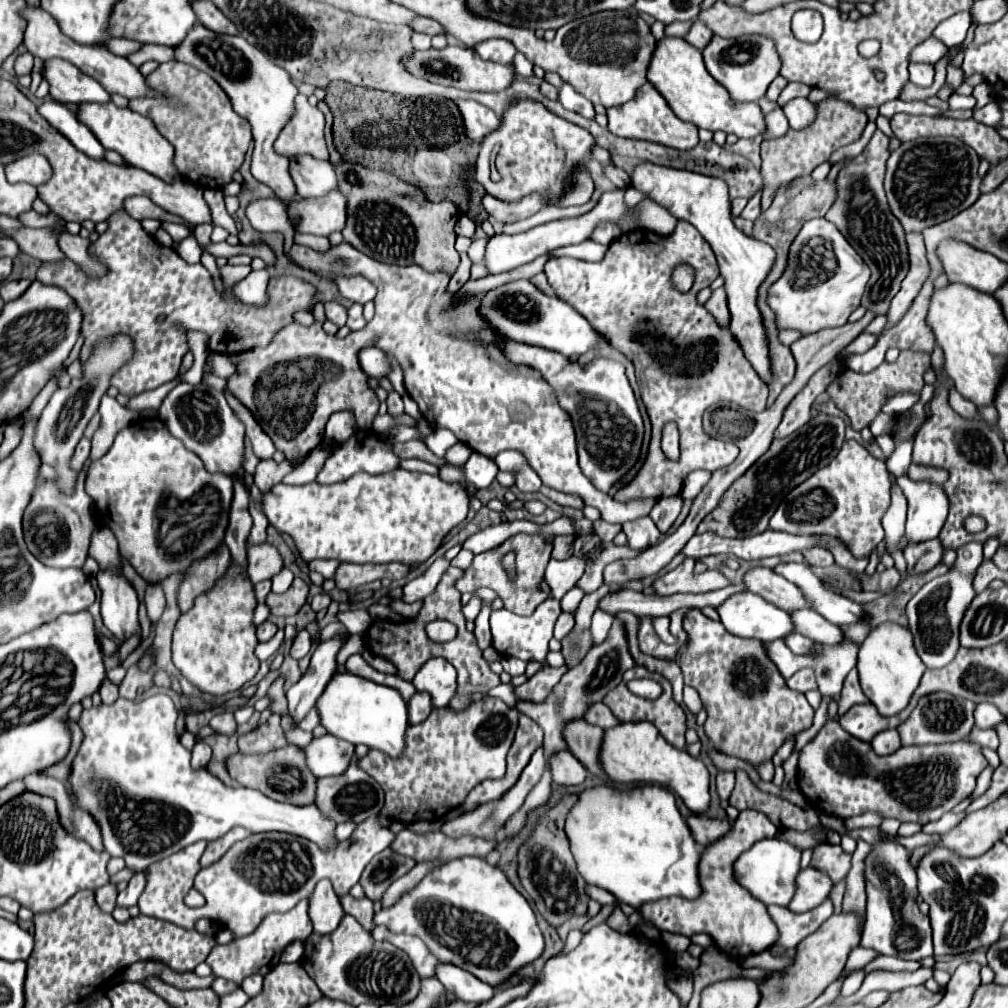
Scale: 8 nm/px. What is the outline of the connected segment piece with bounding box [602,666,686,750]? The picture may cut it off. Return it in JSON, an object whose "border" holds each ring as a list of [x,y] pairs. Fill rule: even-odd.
{"border":[[[634,666],[634,668],[630,668],[630,670],[624,674],[622,684],[618,684],[614,690],[610,690],[610,694],[606,694],[606,698],[604,698],[602,702],[604,702],[604,704],[610,708],[610,712],[618,718],[618,722],[648,720],[648,722],[652,722],[652,724],[658,728],[658,732],[662,734],[662,738],[664,738],[668,744],[672,744],[674,748],[680,748],[680,750],[686,748],[686,742],[684,742],[686,716],[684,716],[684,710],[674,702],[674,698],[672,698],[672,686],[670,686],[670,682],[668,682],[662,674],[650,672],[650,670],[646,670],[644,666]],[[634,678],[654,678],[654,680],[660,682],[662,688],[664,688],[662,696],[660,696],[658,700],[646,700],[646,698],[638,698],[638,696],[634,696],[634,694],[626,688],[626,682],[630,682],[630,680],[634,680]]]}

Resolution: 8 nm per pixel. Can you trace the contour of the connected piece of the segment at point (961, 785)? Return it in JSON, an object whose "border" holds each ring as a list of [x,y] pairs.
{"border":[[[828,720],[818,734],[800,750],[798,758],[798,788],[816,810],[822,810],[830,816],[838,816],[842,820],[850,816],[858,816],[870,810],[878,810],[884,816],[894,816],[900,822],[918,822],[928,824],[932,820],[942,818],[950,812],[956,804],[966,800],[972,790],[976,788],[978,774],[988,766],[988,760],[982,754],[982,746],[970,740],[962,742],[948,742],[948,744],[934,744],[934,746],[908,746],[900,748],[890,756],[878,756],[868,742],[862,742],[848,732],[836,720]]]}

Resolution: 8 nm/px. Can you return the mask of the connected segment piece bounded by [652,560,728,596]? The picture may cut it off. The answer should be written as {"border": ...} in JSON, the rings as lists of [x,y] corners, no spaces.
{"border":[[[686,560],[678,568],[666,572],[656,578],[652,588],[658,596],[668,596],[676,592],[710,592],[718,588],[726,588],[728,580],[718,570],[706,570],[702,574],[694,574],[694,560]]]}

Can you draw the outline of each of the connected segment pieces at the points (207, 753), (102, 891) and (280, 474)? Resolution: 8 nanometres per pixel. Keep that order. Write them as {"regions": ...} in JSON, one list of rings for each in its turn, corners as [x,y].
{"regions":[[[[196,742],[194,750],[192,750],[192,766],[194,766],[194,770],[206,768],[210,756],[212,756],[212,748],[208,744],[204,744],[204,742]]],[[[114,884],[100,886],[98,892],[94,890],[94,896],[98,898],[96,902],[98,902],[98,906],[100,906],[102,912],[108,912],[110,914],[116,908],[116,896],[118,896],[118,892],[116,892],[116,886]]],[[[260,460],[260,464],[256,466],[256,472],[254,472],[254,484],[260,490],[270,490],[270,486],[276,486],[296,466],[298,464],[290,464],[286,460],[280,464],[276,464],[274,460]]]]}

